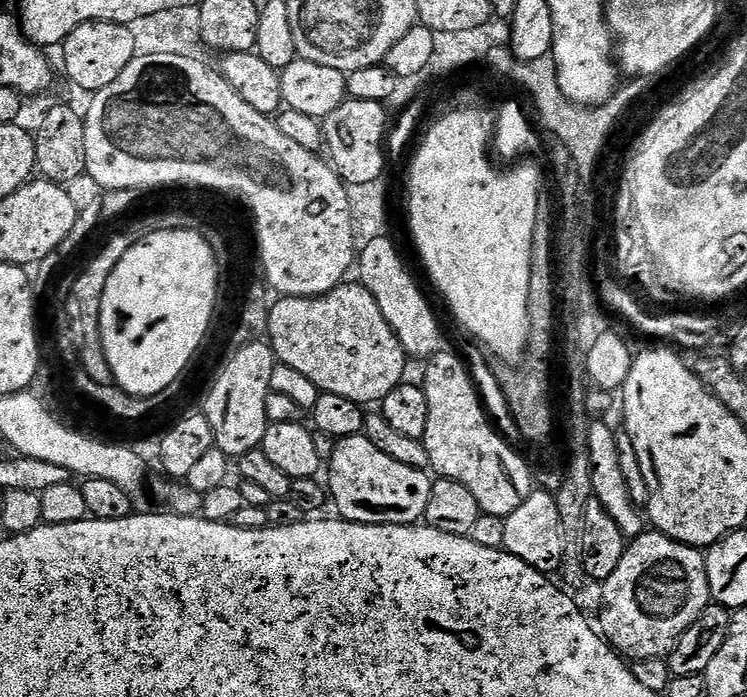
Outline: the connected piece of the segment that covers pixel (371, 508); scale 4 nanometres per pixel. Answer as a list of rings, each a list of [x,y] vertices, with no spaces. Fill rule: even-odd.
[[[363,434],[337,440],[334,458],[327,461],[326,488],[331,503],[345,520],[356,524],[410,524],[423,521],[426,502],[430,502],[433,477],[425,469],[402,466],[382,450],[377,450]]]

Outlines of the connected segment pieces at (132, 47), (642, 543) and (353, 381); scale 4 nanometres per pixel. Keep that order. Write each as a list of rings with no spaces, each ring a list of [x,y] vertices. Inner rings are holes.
[[[86,22],[64,39],[64,72],[87,94],[106,90],[138,54],[136,33],[127,24]]]
[[[645,530],[640,536],[635,537],[625,547],[622,554],[622,562],[618,562],[618,567],[614,570],[614,574],[610,574],[610,578],[602,581],[604,593],[600,596],[600,624],[598,620],[598,628],[605,640],[620,653],[621,656],[629,661],[645,660],[646,658],[664,658],[668,653],[674,650],[674,646],[678,642],[678,638],[682,638],[682,634],[694,622],[694,618],[698,618],[698,614],[702,614],[702,610],[706,610],[706,606],[710,602],[708,595],[708,575],[706,574],[706,566],[704,561],[705,553],[699,548],[693,548],[691,544],[680,544],[677,540],[671,540],[665,536],[663,532],[655,530]]]
[[[359,282],[339,284],[334,290],[330,290],[321,296],[286,296],[277,299],[270,310],[266,340],[267,343],[271,344],[272,352],[279,363],[291,366],[293,370],[299,370],[306,378],[310,378],[310,382],[314,382],[314,386],[318,386],[321,392],[339,394],[340,397],[350,398],[350,402],[361,406],[369,406],[368,404],[372,404],[372,406],[379,405],[380,401],[386,398],[386,394],[390,394],[390,390],[394,390],[398,385],[405,383],[404,367],[410,363],[402,342],[398,342],[398,338],[394,334],[394,330],[386,322],[386,318],[382,318],[382,310],[378,310],[378,302],[374,302],[374,294],[370,294],[370,290],[366,290],[364,285]]]

